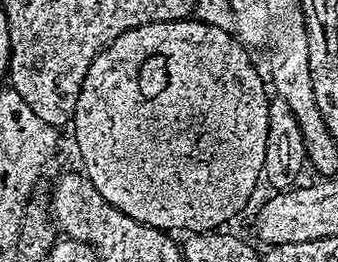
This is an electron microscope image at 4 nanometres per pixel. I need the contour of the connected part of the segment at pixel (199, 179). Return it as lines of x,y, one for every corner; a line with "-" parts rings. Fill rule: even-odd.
194,17
174,19
168,23
146,23
137,29
129,29
117,37
89,65
89,73
85,73
85,81
81,85
81,97
77,101
73,128
75,127
75,143
79,146
79,155
83,158
82,170
87,178
93,181
97,193
109,201
121,213
133,217
139,223
150,227
158,227
160,231
176,233
198,233
222,228
239,210
246,208
254,186
263,175
265,161
265,141
269,129
269,91
263,88
265,79
259,76
255,63
250,59
248,48
239,42
232,32
225,29
213,29
213,25
205,25

